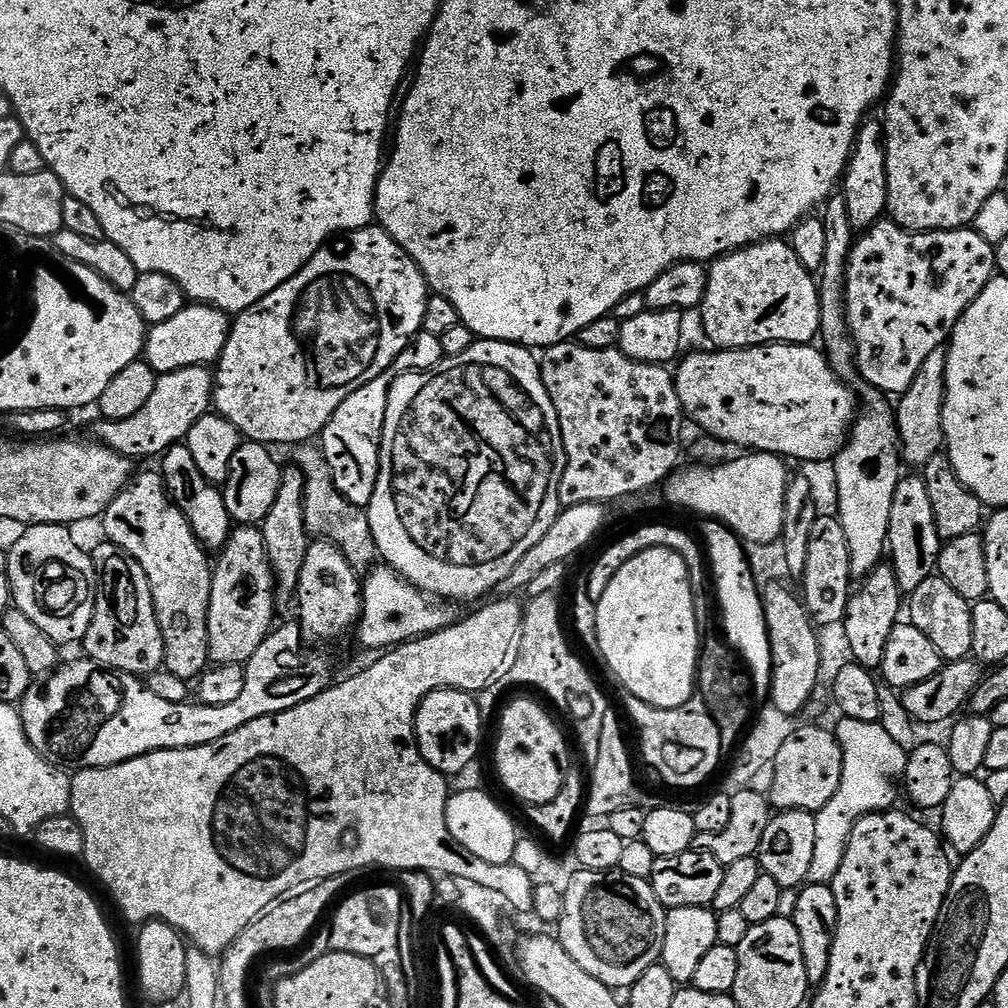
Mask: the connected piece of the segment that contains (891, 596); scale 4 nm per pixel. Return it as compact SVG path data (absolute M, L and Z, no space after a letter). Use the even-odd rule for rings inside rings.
M881 562L853 591L848 613L844 616L842 631L848 639L851 659L869 670L880 670L886 658L886 642L890 634L902 620L902 609L906 604L906 594L900 588L899 575L891 563Z

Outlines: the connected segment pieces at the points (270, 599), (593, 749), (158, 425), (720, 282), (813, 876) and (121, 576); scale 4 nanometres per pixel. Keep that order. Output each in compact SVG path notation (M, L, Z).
M256 526L233 527L219 556L220 561L214 564L210 590L208 659L213 665L245 665L273 631L272 619L278 611L276 578L272 575L263 531Z
M559 591L547 592L529 599L524 609L522 626L522 646L518 650L518 662L514 662L511 683L529 684L540 692L545 692L562 711L568 715L576 740L588 758L595 758L602 742L604 719L610 715L608 700L602 689L596 685L588 668L572 653L564 624L560 621Z
M190 366L166 372L156 377L154 394L138 414L121 420L99 421L95 439L118 454L139 462L143 456L163 457L175 444L187 441L190 430L198 418L209 415L214 404L214 372L208 366Z
M769 238L729 252L708 268L707 294L698 315L704 319L704 332L713 349L756 348L760 344L812 344L821 335L820 289L813 273L794 254L784 238Z
M847 718L839 721L841 724L834 728L836 733L836 741L842 746L842 782L838 786L838 790L834 794L834 798L830 798L830 802L826 802L826 806L822 806L819 812L815 813L816 821L814 822L814 862L810 864L810 874L807 878L809 884L831 884L834 874L838 874L838 866L842 866L842 858L846 854L846 846L850 834L854 830L854 826L863 816L869 816L872 812L886 812L893 807L892 804L896 800L896 784L898 788L898 781L903 777L906 766L908 765L908 752L903 748L886 729L883 728L883 723L880 722L858 722L857 720L850 720Z
M103 543L91 553L96 565L98 591L94 618L83 638L82 648L88 651L85 652L87 659L97 660L103 668L144 678L161 671L164 662L162 630L158 626L150 582L133 556L123 552L117 544Z

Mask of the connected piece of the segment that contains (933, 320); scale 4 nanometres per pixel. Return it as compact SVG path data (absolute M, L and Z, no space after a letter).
M881 218L852 245L848 259L846 303L859 379L885 394L902 394L922 370L922 362L949 339L962 314L982 294L996 272L996 250L971 227L946 232L908 232L891 218Z

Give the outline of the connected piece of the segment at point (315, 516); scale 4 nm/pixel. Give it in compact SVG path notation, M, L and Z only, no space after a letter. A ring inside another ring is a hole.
M305 442L299 445L295 452L295 467L299 468L304 476L304 521L309 537L328 540L334 546L338 546L338 550L346 554L353 568L371 569L377 563L378 553L367 511L354 506L336 489L330 466L326 462L323 451L315 443Z

